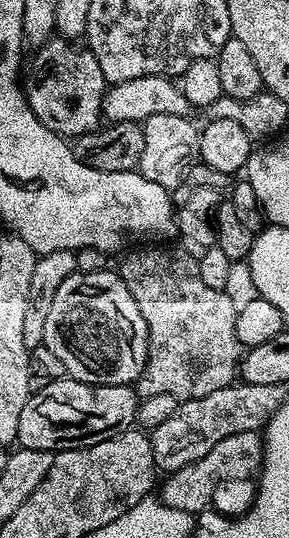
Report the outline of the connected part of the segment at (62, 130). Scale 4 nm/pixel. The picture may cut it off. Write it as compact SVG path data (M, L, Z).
M51 37L37 48L34 60L29 60L30 76L24 79L24 94L26 104L36 113L36 117L52 133L61 135L67 141L78 139L82 135L87 135L98 130L103 122L102 100L105 99L108 84L104 77L104 72L100 69L100 61L85 46L63 37Z

